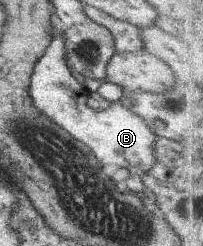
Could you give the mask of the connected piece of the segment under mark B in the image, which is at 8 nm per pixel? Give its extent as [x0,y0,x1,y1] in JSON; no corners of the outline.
[30,32,161,173]

